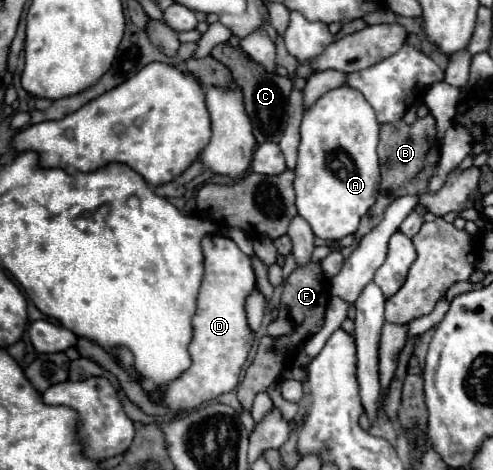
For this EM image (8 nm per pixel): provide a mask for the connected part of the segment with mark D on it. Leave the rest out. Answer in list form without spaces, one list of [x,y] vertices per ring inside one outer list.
[[[217,233],[205,235],[201,247],[205,255],[205,277],[199,289],[197,313],[193,317],[195,335],[189,345],[193,365],[177,381],[173,381],[173,385],[169,385],[165,397],[151,393],[153,401],[169,407],[173,413],[189,411],[203,401],[215,399],[221,393],[235,389],[239,383],[241,367],[247,361],[255,341],[255,331],[249,327],[245,311],[247,297],[257,285],[251,259],[239,251],[233,239],[221,237]]]

